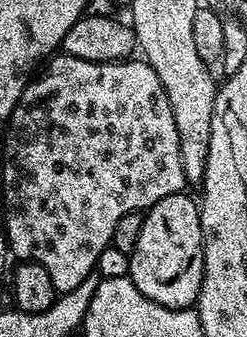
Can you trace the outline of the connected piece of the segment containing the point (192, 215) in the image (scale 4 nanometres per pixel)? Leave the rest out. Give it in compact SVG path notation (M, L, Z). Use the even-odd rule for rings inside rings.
M184 192L171 194L148 207L144 214L142 232L138 236L138 244L130 255L128 264L128 273L138 291L149 297L152 302L171 310L182 310L195 303L204 275L204 237L200 223L200 208L195 197L187 198L186 195Z

